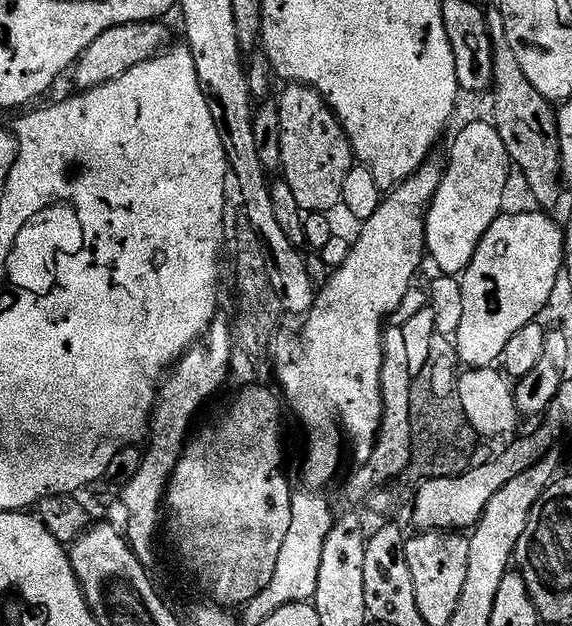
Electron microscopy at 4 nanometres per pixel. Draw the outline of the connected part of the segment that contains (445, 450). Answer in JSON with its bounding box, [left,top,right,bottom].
[410,334,477,477]

